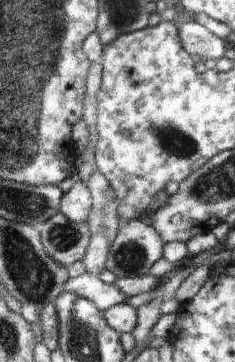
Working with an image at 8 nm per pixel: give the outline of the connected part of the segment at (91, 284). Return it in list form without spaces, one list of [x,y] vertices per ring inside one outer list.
[[[86,272],[80,277],[72,278],[72,283],[68,279],[67,285],[68,289],[72,289],[74,293],[82,293],[80,297],[86,297],[88,301],[92,301],[101,312],[124,303],[127,297],[116,285],[107,284],[98,276],[94,277]]]

